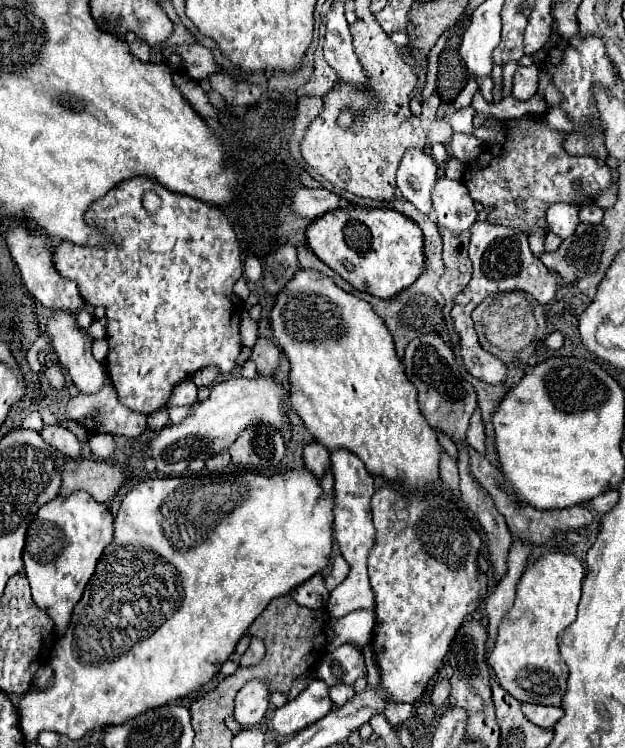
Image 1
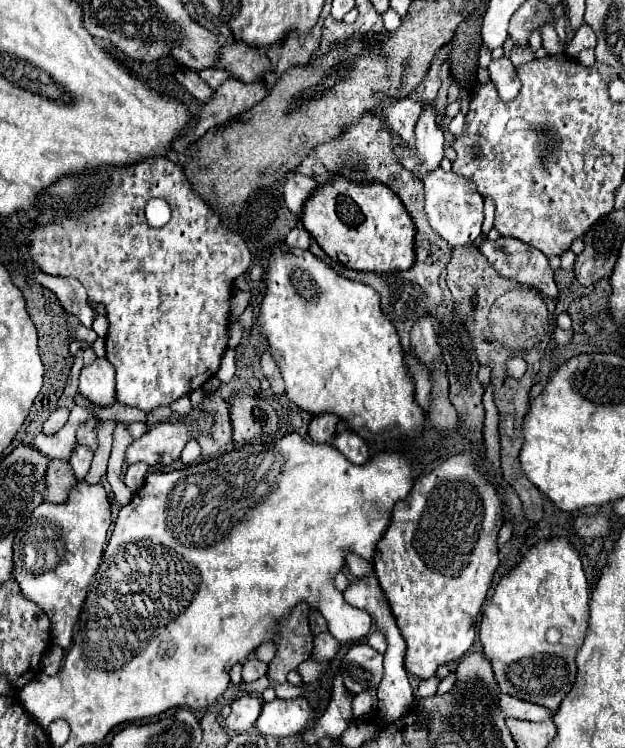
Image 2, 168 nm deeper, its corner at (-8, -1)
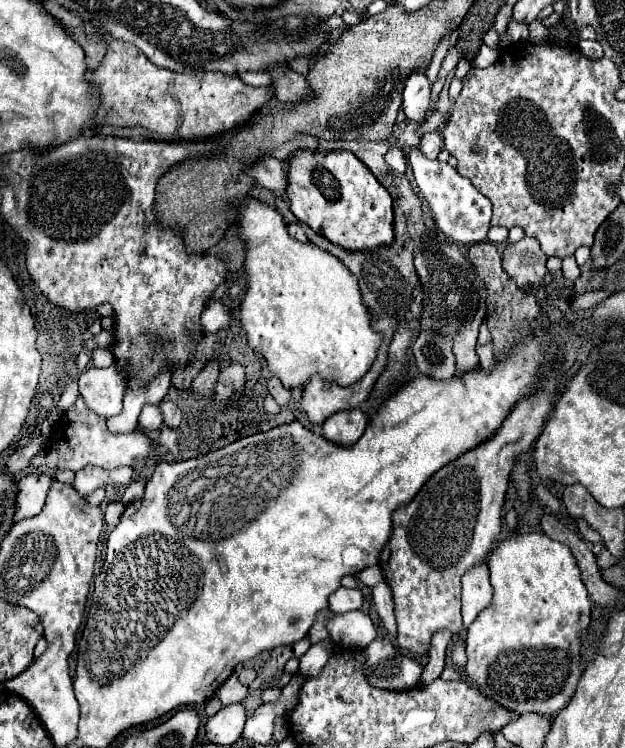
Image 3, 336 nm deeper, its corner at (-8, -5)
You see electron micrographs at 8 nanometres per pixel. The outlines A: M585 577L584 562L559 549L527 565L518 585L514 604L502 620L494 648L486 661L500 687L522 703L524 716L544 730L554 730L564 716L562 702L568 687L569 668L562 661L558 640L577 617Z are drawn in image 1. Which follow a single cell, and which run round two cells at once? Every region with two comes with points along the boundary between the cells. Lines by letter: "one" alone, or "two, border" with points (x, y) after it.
A: two, border (522, 703), (531, 702), (561, 707)

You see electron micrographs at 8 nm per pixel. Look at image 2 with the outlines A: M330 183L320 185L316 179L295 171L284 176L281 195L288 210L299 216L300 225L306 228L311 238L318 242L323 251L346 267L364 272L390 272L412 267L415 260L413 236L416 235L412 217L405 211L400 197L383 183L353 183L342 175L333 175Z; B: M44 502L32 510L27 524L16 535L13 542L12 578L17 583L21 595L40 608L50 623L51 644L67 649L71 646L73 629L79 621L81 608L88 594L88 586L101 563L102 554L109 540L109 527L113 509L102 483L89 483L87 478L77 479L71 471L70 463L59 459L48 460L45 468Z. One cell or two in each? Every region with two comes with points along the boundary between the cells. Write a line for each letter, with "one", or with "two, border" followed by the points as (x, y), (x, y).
A: two, border (320, 186), (304, 200), (299, 215)
B: two, border (77, 479), (68, 488), (67, 495), (62, 502), (44, 502)

